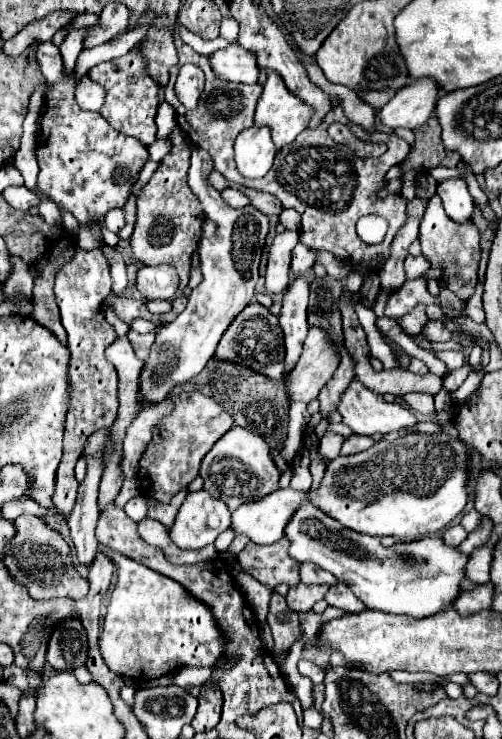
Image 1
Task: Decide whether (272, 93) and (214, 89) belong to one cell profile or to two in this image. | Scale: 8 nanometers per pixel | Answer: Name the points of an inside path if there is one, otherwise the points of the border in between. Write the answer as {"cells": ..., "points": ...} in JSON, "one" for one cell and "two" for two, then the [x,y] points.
{"cells":"two","points":[[253,125],[256,106],[259,97],[261,97],[263,92],[262,83]]}

